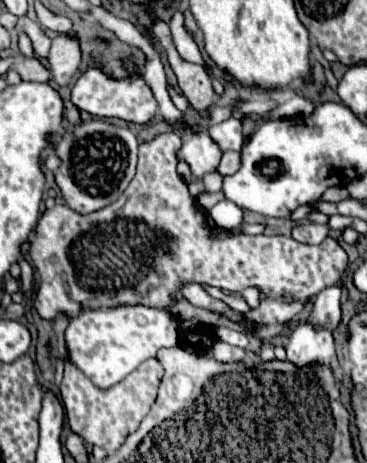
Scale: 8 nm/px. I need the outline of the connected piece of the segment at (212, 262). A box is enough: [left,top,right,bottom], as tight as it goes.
[30,131,348,325]

